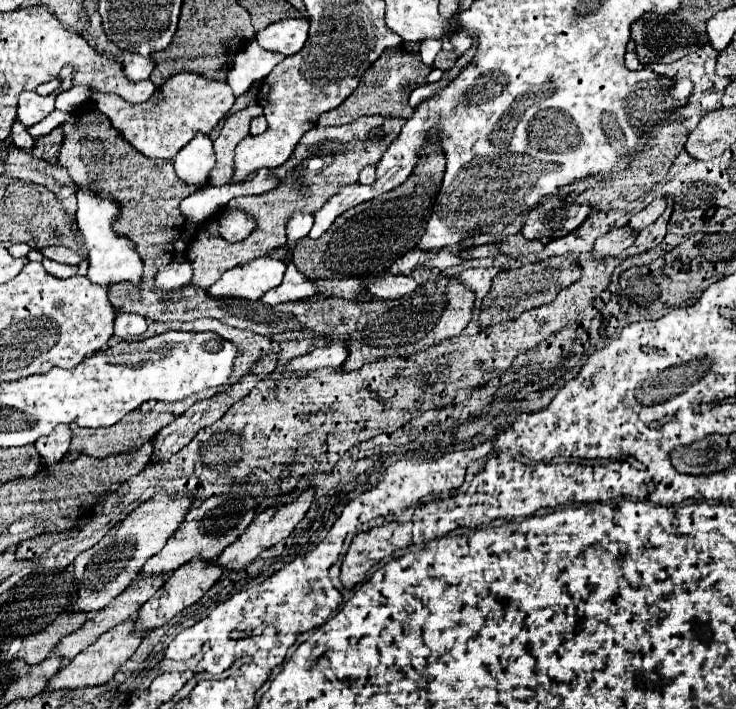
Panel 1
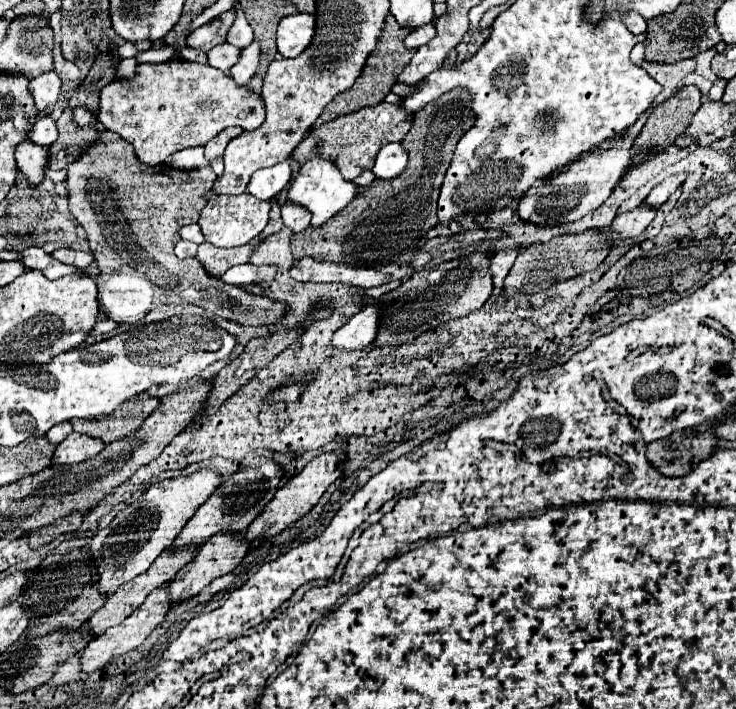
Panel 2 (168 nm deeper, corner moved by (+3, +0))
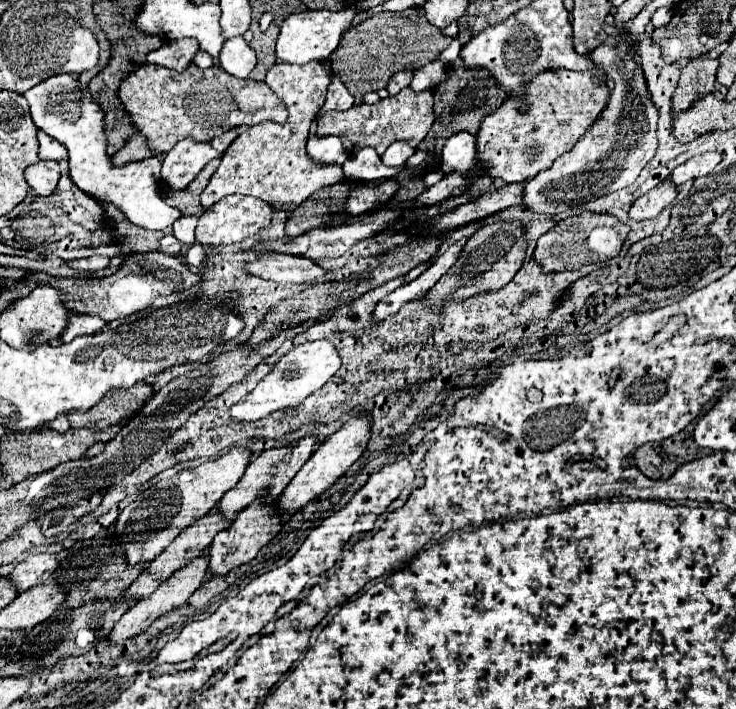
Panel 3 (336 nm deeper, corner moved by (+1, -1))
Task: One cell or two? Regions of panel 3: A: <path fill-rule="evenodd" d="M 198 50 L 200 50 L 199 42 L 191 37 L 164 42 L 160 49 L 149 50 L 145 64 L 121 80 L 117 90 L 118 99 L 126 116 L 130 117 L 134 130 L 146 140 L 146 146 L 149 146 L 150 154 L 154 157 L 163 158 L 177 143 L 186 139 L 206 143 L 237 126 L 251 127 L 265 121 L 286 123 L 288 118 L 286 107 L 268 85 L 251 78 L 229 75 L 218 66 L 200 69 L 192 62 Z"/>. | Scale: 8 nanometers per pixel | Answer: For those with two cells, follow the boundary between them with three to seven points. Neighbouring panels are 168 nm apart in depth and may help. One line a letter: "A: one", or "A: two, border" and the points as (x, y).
A: two, border (145, 62), (167, 66), (180, 71), (192, 62)

